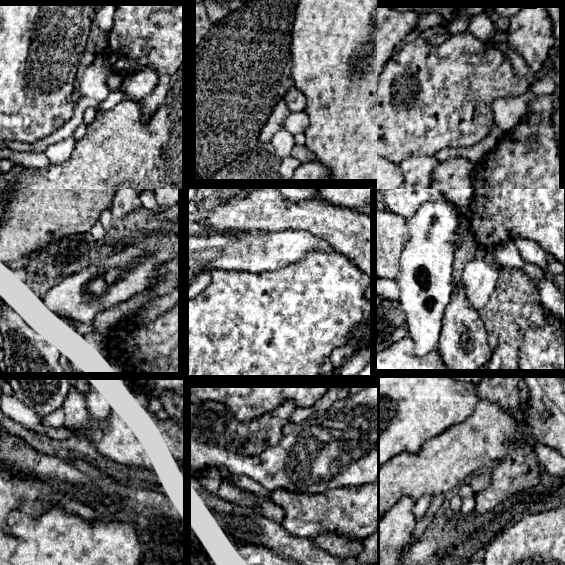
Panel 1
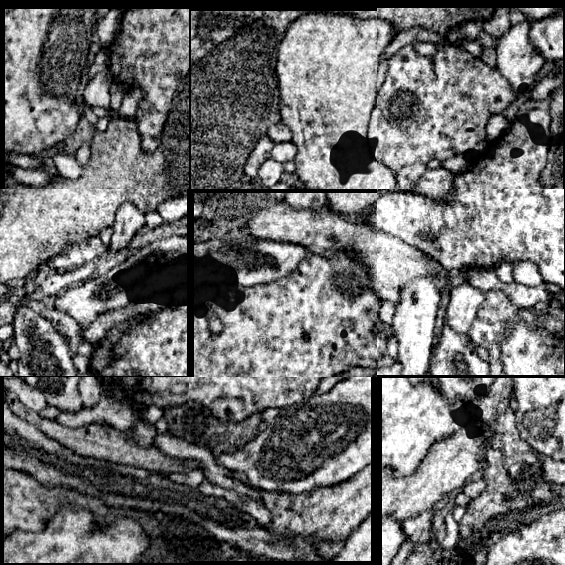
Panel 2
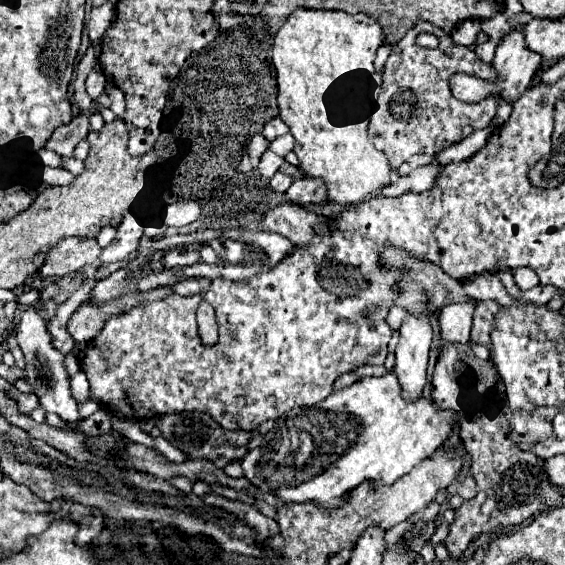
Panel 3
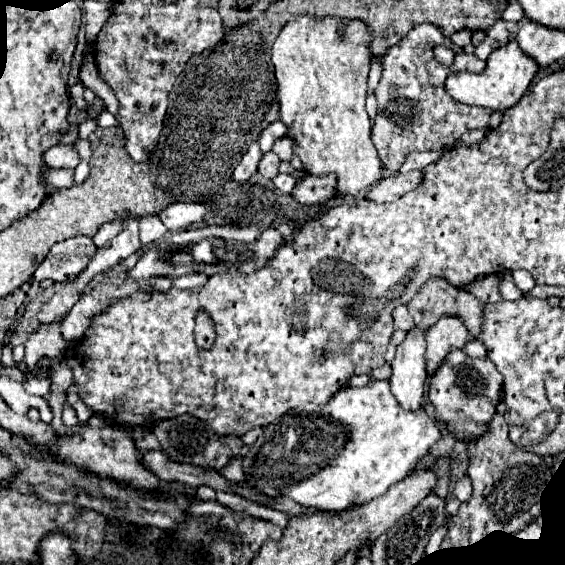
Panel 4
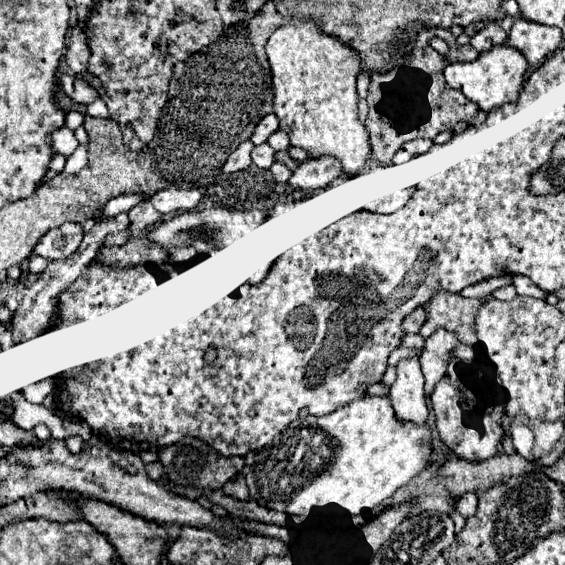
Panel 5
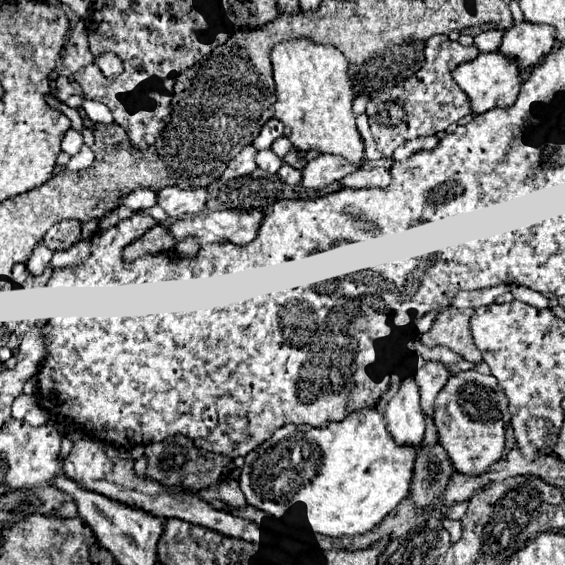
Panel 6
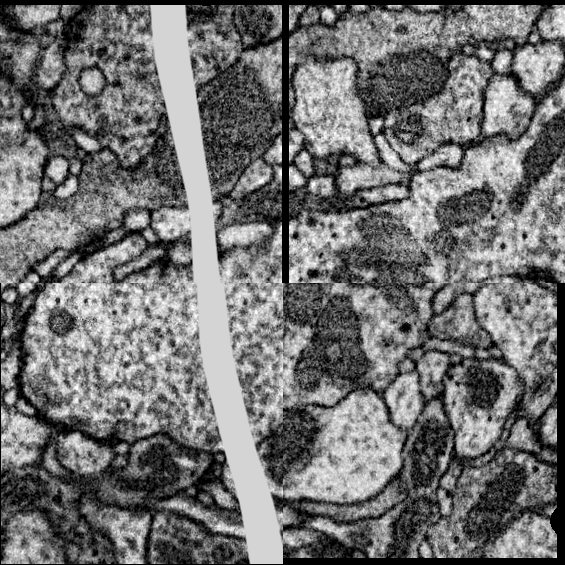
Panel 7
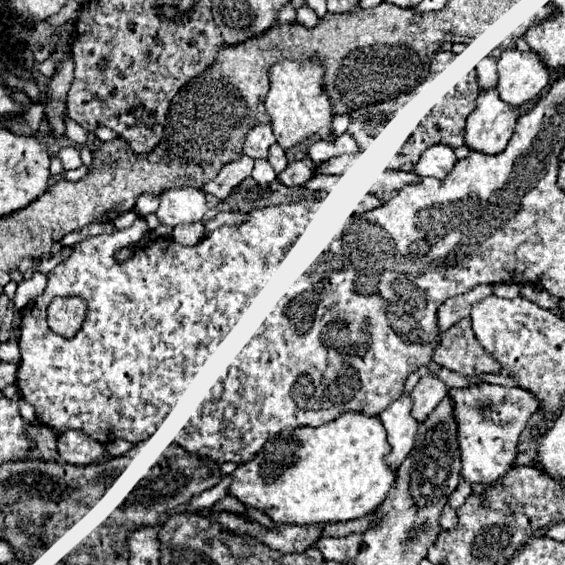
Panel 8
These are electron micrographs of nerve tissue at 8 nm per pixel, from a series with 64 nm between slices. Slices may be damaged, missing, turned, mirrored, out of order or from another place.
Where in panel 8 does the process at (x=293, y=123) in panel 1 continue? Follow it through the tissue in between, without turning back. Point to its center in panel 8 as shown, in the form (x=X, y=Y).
(x=277, y=156)

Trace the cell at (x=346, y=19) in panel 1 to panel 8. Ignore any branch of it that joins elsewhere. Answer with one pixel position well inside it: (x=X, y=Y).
(x=300, y=109)

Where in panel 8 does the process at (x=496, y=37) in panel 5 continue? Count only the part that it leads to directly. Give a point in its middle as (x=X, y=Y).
(x=487, y=75)

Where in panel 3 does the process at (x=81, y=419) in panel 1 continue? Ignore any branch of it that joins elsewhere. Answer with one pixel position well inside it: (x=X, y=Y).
(x=80, y=387)

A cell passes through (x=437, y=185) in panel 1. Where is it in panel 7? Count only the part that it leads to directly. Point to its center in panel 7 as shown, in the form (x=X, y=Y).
(x=392, y=193)

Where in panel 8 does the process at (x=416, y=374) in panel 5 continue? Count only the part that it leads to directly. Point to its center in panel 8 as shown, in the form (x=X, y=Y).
(x=401, y=427)

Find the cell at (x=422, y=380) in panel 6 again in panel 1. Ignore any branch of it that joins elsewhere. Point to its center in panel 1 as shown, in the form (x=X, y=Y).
(x=479, y=279)

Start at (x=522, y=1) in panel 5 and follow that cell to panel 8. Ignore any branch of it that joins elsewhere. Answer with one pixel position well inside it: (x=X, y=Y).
(x=563, y=39)

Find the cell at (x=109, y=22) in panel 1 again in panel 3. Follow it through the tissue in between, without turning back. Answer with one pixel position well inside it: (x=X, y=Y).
(x=100, y=19)

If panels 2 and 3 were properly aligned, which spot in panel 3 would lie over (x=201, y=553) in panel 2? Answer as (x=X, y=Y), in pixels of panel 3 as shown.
(x=207, y=558)

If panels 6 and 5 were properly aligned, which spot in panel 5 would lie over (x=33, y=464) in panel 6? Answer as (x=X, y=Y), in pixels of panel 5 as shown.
(x=40, y=471)

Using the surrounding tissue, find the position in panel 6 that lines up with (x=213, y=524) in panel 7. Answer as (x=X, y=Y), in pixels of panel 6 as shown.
(x=225, y=531)

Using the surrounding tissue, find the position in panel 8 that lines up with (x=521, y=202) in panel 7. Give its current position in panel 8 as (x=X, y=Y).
(x=511, y=209)

